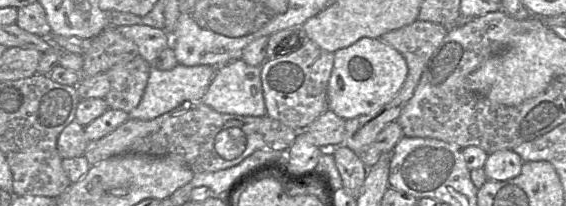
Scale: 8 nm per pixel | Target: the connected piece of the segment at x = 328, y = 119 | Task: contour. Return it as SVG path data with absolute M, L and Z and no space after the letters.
M327 110L303 131L307 141L317 147L340 146L343 143L345 120Z

